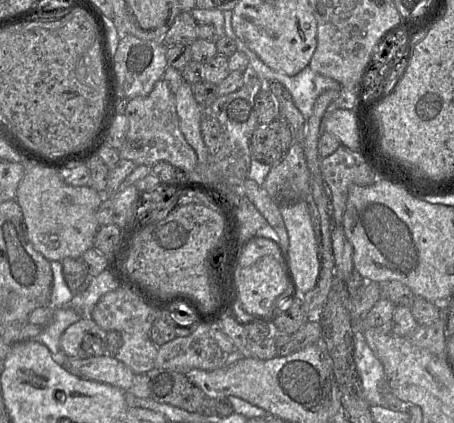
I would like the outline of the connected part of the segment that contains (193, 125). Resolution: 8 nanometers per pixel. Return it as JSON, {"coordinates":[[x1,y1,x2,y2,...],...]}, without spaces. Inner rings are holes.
{"coordinates":[[183,82,174,94,174,99,181,133,195,151,198,163,205,163,209,152,200,132,204,110,195,101,191,84]]}

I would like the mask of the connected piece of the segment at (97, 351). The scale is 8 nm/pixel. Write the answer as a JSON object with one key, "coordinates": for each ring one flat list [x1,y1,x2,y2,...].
{"coordinates":[[81,318,64,331,60,348,65,356,72,358,104,356,107,354,107,332,92,319]]}

